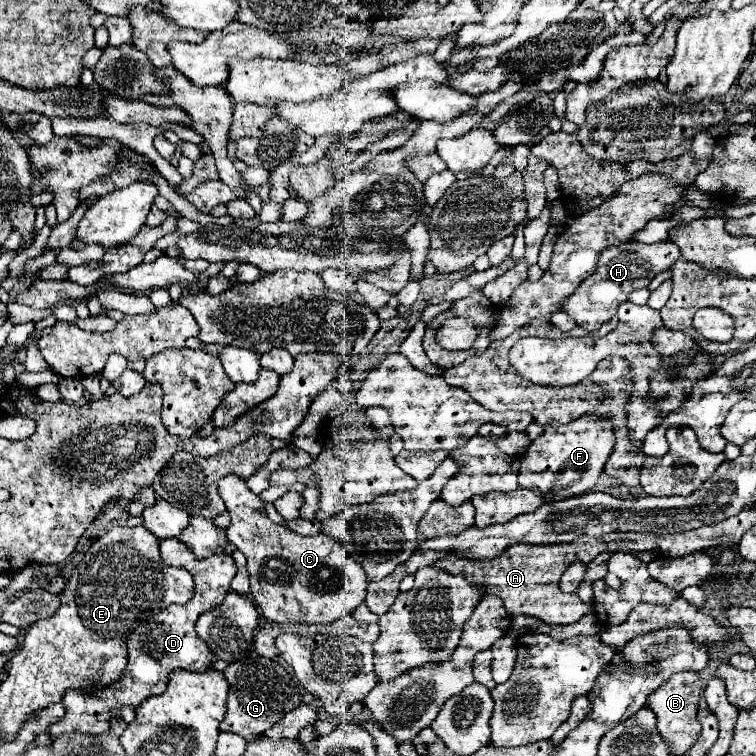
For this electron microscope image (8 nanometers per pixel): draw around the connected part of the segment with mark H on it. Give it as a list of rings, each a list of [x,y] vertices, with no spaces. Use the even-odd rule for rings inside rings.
[[[632,242],[632,246],[610,246],[608,250],[602,250],[596,272],[588,276],[570,298],[564,300],[562,312],[576,318],[578,326],[594,332],[616,314],[618,306],[628,300],[630,292],[646,288],[658,272],[668,270],[678,258],[680,250],[674,242],[656,242],[656,244]]]

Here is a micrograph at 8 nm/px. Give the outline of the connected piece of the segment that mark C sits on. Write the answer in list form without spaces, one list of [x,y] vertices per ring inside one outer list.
[[[234,474],[224,476],[218,482],[218,490],[232,518],[226,530],[228,542],[246,556],[250,594],[256,608],[270,624],[326,624],[354,612],[354,608],[364,602],[368,586],[364,570],[338,542],[326,534],[300,536],[274,524],[268,518],[260,496],[252,494],[246,482]]]

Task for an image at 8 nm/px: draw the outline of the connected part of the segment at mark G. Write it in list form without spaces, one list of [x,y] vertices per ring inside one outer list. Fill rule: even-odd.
[[[246,658],[240,662],[232,662],[224,668],[224,676],[230,682],[228,694],[228,712],[220,724],[222,732],[232,732],[242,736],[244,740],[254,740],[264,734],[264,730],[272,728],[284,714],[294,710],[300,702],[300,686],[294,676],[274,660],[268,658]]]

